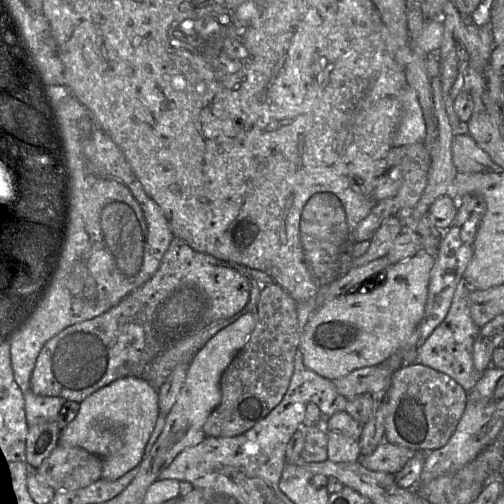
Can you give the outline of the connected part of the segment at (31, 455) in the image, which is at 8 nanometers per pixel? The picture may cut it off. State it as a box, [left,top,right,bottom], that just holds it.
[25,421,60,470]

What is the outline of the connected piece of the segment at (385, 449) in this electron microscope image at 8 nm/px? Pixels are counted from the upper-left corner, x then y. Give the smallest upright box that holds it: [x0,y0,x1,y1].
[359,441,426,474]

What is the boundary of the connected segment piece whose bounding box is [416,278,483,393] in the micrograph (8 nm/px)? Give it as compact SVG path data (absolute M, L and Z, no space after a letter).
M462 278L455 289L453 298L445 318L432 331L421 346L417 349L416 363L430 367L436 371L444 373L456 381L467 393L470 392L478 383L483 373L478 373L473 365L473 344L480 331L470 316L470 309L468 304L468 295L470 289Z

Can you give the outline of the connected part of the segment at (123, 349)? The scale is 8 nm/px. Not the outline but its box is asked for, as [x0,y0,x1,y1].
[30,237,251,403]

